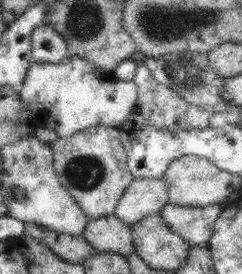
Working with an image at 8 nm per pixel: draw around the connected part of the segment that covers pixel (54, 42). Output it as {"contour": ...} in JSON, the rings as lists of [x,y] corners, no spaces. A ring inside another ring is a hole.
{"contour":[[[47,21],[32,32],[31,52],[34,62],[62,63],[69,55],[66,41]]]}

